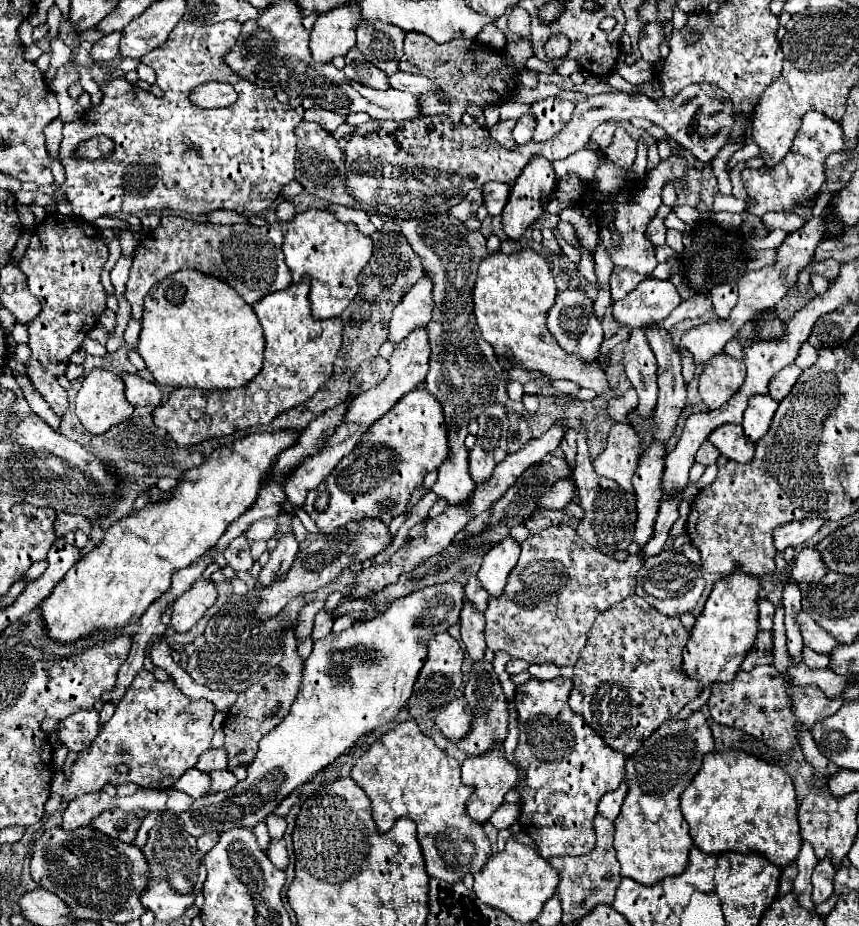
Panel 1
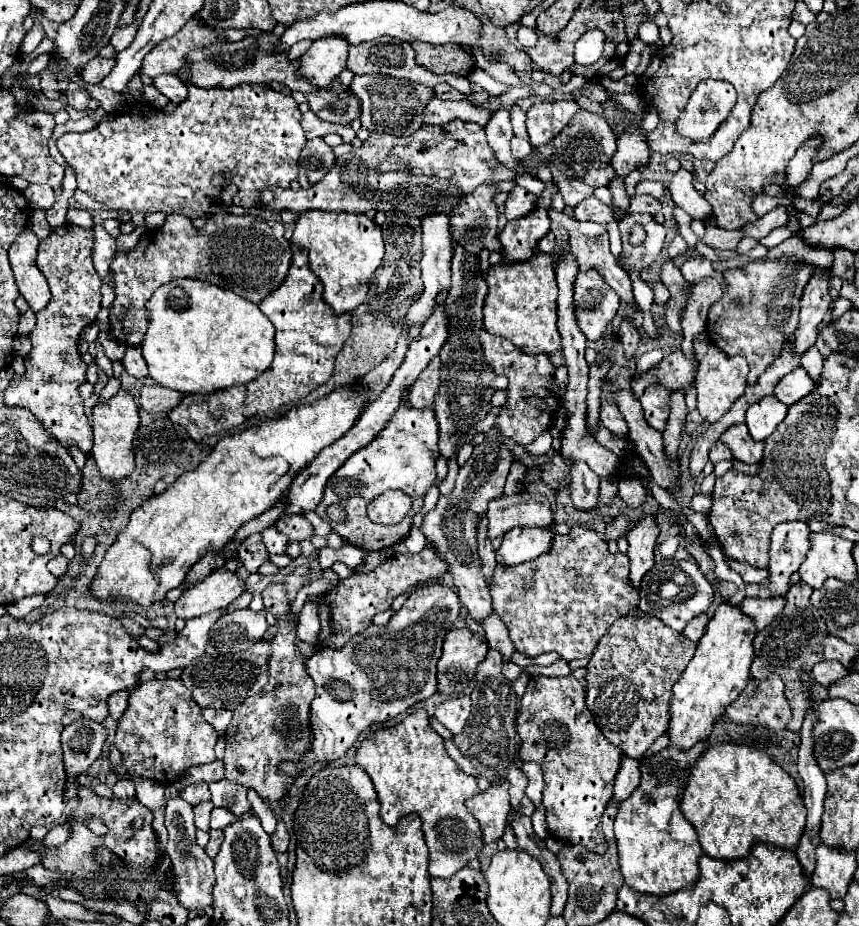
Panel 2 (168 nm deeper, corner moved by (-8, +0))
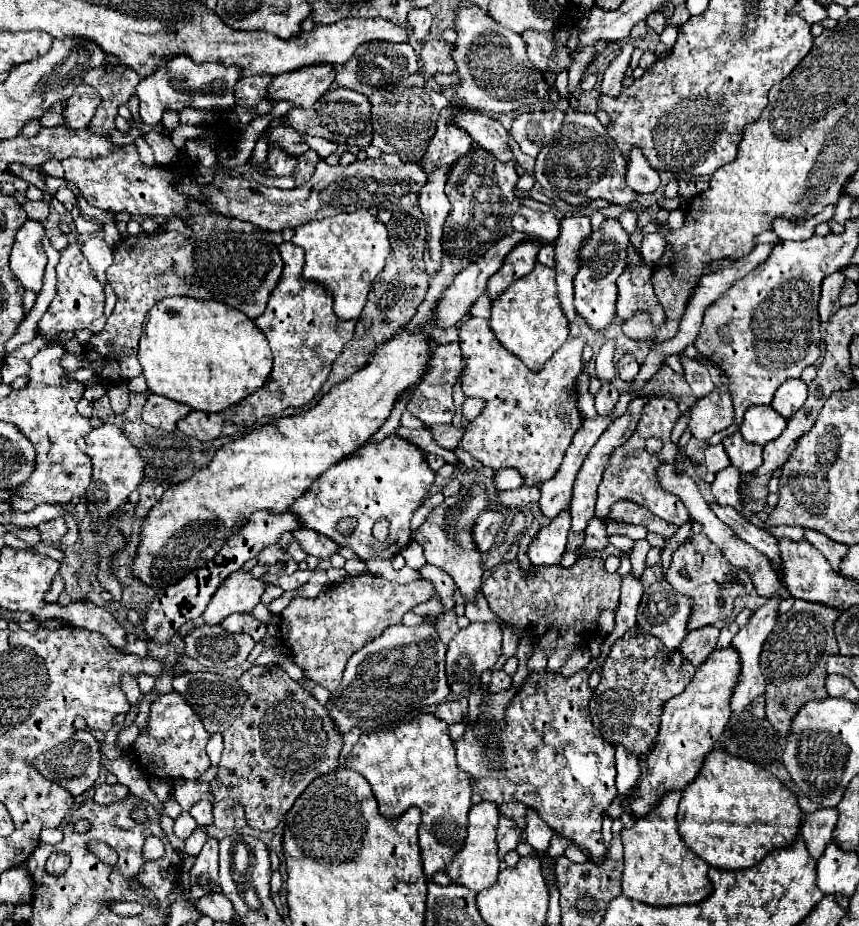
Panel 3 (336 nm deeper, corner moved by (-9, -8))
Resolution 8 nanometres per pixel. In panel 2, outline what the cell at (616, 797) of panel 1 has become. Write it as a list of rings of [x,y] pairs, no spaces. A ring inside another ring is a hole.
[[[623,756],[617,778],[615,778],[615,788],[613,788],[613,802],[621,804],[631,796],[631,792],[639,786],[641,772],[639,772],[639,760]]]

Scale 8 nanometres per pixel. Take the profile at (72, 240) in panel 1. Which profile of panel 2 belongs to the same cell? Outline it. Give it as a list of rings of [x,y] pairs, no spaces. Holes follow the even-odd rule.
[[[81,226],[57,228],[39,244],[37,266],[49,282],[51,300],[37,312],[37,324],[29,334],[33,350],[25,358],[25,374],[19,382],[11,380],[3,394],[5,406],[27,408],[67,450],[71,446],[91,450],[93,446],[93,428],[85,416],[83,398],[79,396],[79,386],[87,382],[87,364],[77,350],[77,340],[83,328],[89,322],[95,322],[95,316],[101,310],[101,278],[91,262],[91,246],[93,232]]]

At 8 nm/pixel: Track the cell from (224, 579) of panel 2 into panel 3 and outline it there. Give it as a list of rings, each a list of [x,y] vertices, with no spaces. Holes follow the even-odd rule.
[[[232,572],[214,592],[202,618],[204,624],[218,624],[234,612],[250,612],[266,588],[266,582],[254,578],[250,572]]]

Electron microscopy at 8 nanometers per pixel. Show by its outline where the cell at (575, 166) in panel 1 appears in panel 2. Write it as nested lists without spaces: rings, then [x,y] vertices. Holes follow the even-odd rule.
[[[625,132],[619,138],[617,152],[611,160],[617,176],[627,176],[633,170],[643,170],[649,166],[649,144],[643,132]]]

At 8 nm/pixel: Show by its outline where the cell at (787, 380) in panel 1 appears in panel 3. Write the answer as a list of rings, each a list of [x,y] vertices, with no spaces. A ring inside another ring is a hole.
[[[790,378],[776,390],[772,408],[780,412],[784,418],[792,418],[800,410],[800,406],[804,406],[806,398],[808,398],[806,384],[800,378]]]

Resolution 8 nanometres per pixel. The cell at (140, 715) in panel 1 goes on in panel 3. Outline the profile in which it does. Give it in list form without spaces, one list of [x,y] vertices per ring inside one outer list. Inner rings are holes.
[[[170,692],[152,702],[148,726],[144,732],[140,732],[140,736],[132,744],[132,750],[148,778],[158,780],[200,778],[210,768],[210,758],[204,750],[206,742],[208,734],[202,728],[198,714],[184,702],[184,698],[180,698],[180,694]]]

